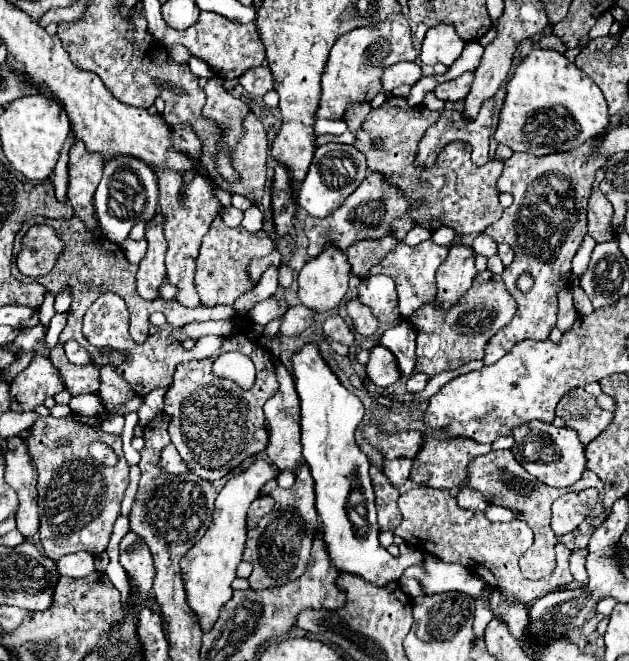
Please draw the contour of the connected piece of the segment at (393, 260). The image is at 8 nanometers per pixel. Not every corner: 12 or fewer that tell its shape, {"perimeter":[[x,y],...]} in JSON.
{"perimeter":[[401,244],[369,274],[395,280],[407,318],[435,300],[449,248]]}

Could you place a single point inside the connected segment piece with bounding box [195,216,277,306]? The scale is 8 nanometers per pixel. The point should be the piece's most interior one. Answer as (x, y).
(221, 277)

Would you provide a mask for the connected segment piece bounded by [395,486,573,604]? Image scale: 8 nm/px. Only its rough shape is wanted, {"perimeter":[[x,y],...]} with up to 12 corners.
{"perimeter":[[429,486],[399,496],[395,534],[475,572],[505,596],[565,590],[571,550],[539,582],[517,558],[531,528],[489,522]]}

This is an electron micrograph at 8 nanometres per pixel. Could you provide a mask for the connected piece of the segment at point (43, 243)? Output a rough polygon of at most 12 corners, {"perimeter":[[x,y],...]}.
{"perimeter":[[31,226],[17,268],[43,276],[63,244],[51,226]]}

